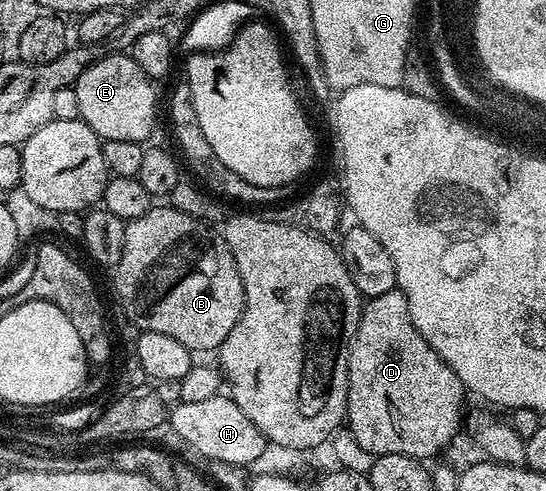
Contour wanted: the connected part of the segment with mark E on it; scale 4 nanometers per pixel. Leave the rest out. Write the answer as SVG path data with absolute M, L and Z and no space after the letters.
M111 52L99 58L92 65L87 67L79 75L75 88L79 95L79 118L95 131L95 135L101 138L102 142L111 139L127 139L128 141L148 142L147 139L153 133L153 128L157 125L157 93L153 90L154 82L135 63L132 55L125 57L121 53Z

